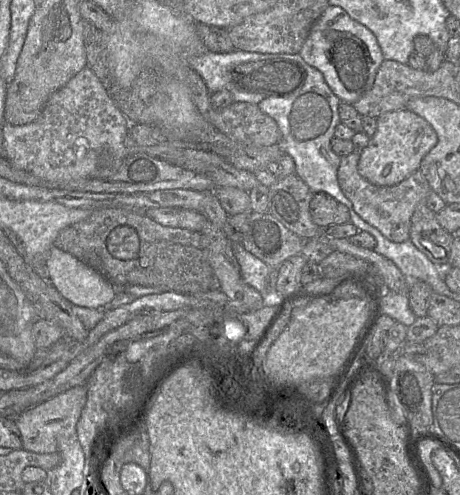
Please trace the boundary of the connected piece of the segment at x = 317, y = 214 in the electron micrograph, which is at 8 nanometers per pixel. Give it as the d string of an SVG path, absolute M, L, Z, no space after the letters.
M325 192L314 193L310 202L310 214L313 222L322 229L351 221L348 208Z

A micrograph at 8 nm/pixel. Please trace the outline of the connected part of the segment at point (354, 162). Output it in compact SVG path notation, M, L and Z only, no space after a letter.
M360 151L341 157L338 167L338 183L344 195L351 201L355 212L367 223L378 229L388 240L396 243L410 239L412 215L420 202L425 202L431 191L430 185L421 170L414 171L395 186L375 186L358 172Z

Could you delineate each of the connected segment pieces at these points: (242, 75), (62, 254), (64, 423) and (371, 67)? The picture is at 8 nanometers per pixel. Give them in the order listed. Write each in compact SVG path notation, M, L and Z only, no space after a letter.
M266 59L239 64L231 71L231 78L225 89L227 89L236 103L251 103L258 105L269 96L288 97L298 91L303 85L303 67L292 64L283 59Z
M53 246L44 263L44 274L51 285L72 304L87 307L103 307L113 300L117 288L100 272L83 263L73 255Z
M86 384L78 385L25 410L14 418L15 425L21 434L22 449L40 454L58 452L58 436L77 435L76 425L86 400Z
M329 5L313 24L299 55L323 74L328 86L341 101L350 104L372 88L384 60L375 35L352 19L343 8L334 5Z

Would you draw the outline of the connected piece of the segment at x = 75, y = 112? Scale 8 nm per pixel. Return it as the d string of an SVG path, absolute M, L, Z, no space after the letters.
M86 66L50 96L35 120L22 125L3 124L4 156L14 167L48 182L106 179L113 176L128 157L125 140L129 124L104 84Z

